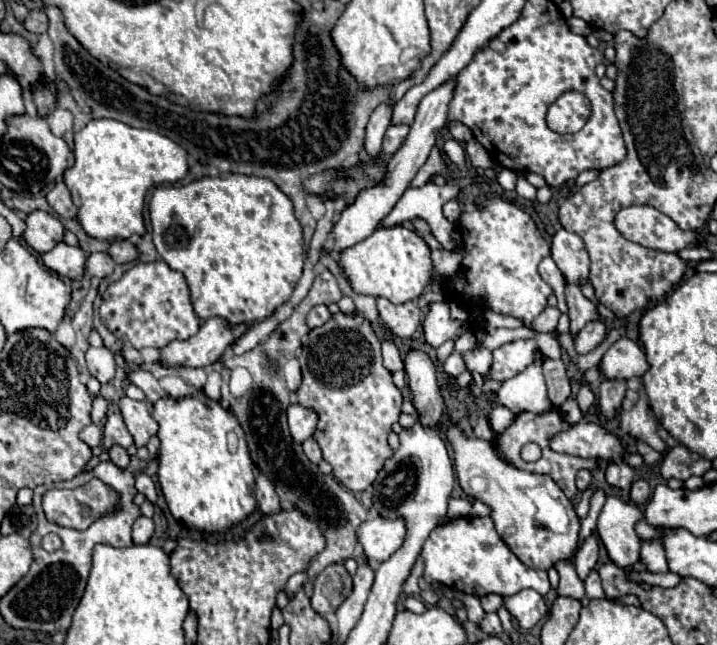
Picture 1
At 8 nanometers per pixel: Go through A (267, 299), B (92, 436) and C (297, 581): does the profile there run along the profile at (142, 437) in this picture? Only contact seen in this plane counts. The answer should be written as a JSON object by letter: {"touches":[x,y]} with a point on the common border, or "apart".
{"A":"apart","B":"apart","C":"apart"}

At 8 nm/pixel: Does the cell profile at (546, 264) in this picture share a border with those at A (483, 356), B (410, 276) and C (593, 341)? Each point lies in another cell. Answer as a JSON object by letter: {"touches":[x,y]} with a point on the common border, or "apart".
{"A":"apart","B":"apart","C":"apart"}

